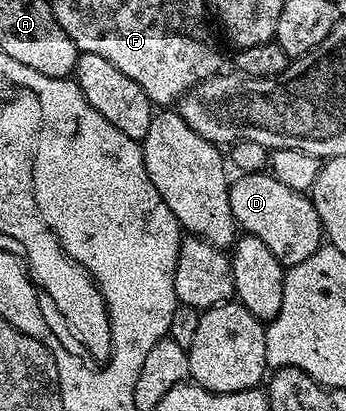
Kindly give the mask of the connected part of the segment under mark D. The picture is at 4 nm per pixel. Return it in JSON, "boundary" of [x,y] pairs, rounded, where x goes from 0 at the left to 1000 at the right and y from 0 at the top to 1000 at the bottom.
{"boundary":[[[699,421],[685,431],[691,436],[679,433],[665,450],[671,528],[708,569],[751,577],[751,586],[786,606],[786,625],[798,625],[818,652],[867,645],[867,635],[934,599],[931,540],[902,489],[876,467],[809,450],[809,440],[777,421]]]}

